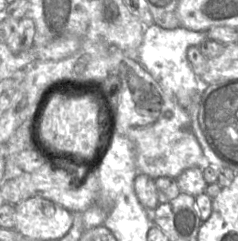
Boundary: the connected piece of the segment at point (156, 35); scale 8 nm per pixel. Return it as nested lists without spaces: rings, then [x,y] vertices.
[[[156,24],[145,27],[143,41],[137,50],[137,60],[152,75],[152,77],[176,100],[179,97],[189,97],[197,89],[198,77],[192,70],[187,49],[190,46],[200,46],[208,39],[206,32],[193,31],[182,26],[165,29]]]

